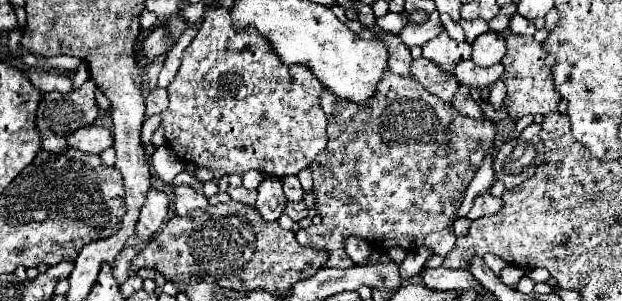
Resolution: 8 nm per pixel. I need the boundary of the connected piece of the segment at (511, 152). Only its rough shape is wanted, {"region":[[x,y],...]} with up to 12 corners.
{"region":[[531,124],[499,148],[495,178],[513,190],[543,162],[541,128]]}

